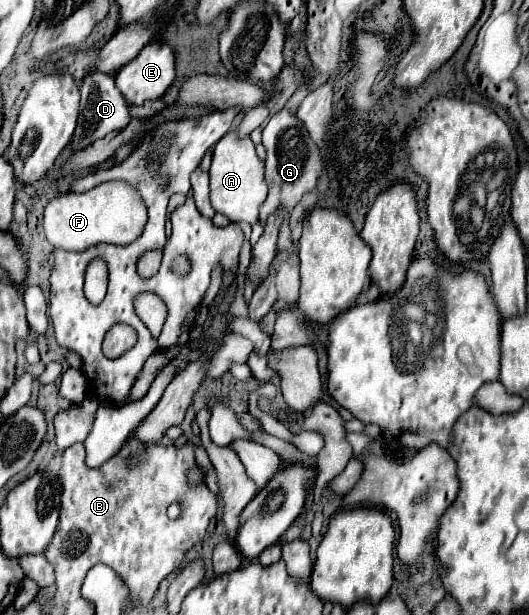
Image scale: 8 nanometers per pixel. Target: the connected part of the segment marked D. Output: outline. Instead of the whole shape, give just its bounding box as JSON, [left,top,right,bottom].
[72,72,130,150]

